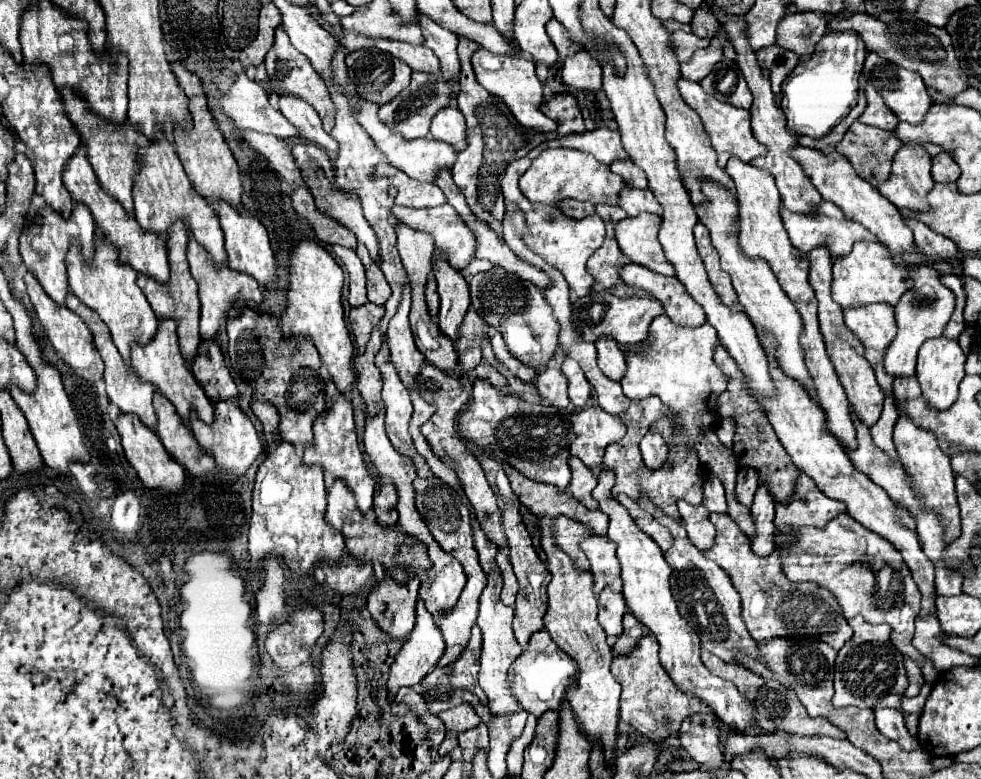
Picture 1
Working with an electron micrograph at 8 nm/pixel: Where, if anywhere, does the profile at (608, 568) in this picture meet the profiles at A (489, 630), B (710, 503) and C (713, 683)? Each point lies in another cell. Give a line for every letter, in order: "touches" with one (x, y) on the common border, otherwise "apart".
A: apart
B: apart
C: touches (617, 560)

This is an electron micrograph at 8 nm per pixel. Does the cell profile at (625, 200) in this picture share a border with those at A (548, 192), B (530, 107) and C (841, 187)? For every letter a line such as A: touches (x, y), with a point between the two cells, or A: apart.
A: touches (618, 194)
B: apart
C: apart

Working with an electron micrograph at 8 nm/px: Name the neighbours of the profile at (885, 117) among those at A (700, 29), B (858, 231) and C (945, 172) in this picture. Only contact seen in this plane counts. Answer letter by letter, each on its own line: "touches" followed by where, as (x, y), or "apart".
A: apart
B: apart
C: apart

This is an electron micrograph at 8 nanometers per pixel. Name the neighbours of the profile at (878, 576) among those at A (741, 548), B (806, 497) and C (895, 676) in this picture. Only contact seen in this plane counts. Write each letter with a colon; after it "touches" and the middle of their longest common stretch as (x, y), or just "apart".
A: touches (813, 582)
B: touches (812, 526)
C: touches (880, 623)

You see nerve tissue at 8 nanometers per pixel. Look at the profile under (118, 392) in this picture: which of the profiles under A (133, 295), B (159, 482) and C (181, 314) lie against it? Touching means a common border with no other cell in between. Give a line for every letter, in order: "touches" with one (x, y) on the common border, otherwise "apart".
A: touches (104, 323)
B: touches (139, 419)
C: apart

